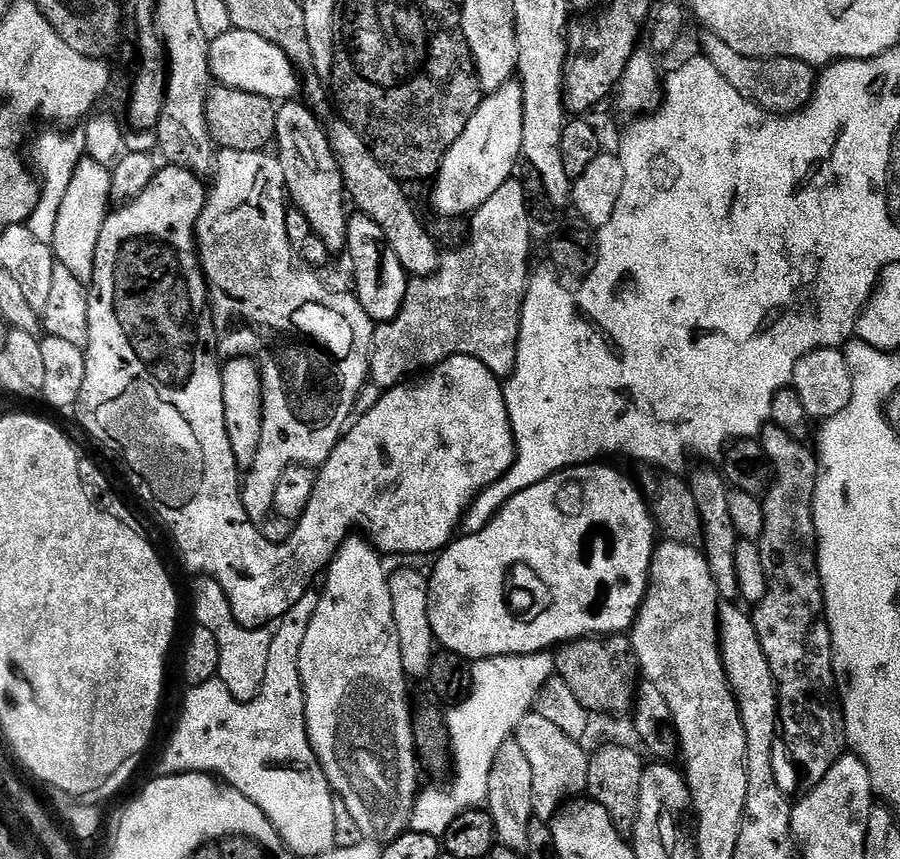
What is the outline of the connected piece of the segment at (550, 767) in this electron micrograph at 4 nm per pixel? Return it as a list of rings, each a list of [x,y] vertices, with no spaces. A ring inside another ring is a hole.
[[[537,714],[522,718],[516,727],[514,739],[526,754],[534,774],[533,810],[535,819],[551,821],[561,807],[573,798],[579,797],[588,787],[588,757],[584,744],[571,740],[549,719]]]

